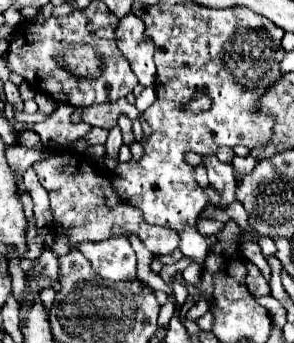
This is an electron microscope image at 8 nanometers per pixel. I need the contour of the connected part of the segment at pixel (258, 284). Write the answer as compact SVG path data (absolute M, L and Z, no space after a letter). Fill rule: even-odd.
M246 260L244 264L248 264L248 274L246 274L246 286L248 286L248 292L254 294L254 296L264 296L264 294L270 294L270 286L266 282L266 278L262 276L262 272L258 270L258 266L250 260Z

